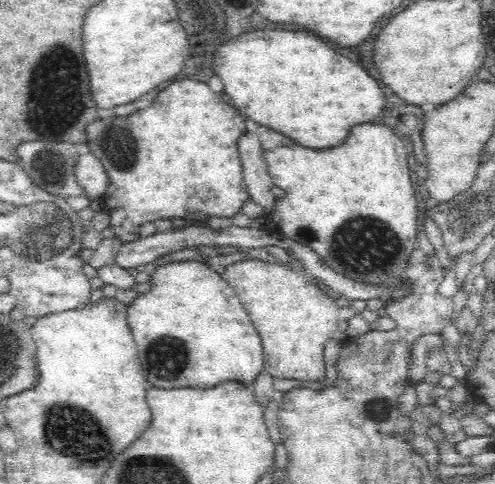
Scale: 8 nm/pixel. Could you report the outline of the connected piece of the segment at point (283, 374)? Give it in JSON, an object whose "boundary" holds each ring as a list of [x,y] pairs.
{"boundary":[[[244,256],[240,261],[230,264],[221,276],[232,287],[260,334],[265,353],[264,372],[274,379],[322,382],[325,367],[323,351],[326,342],[339,336],[337,330],[341,322],[340,307],[336,305],[334,296],[323,288],[318,288],[307,275],[300,274],[288,266]]]}

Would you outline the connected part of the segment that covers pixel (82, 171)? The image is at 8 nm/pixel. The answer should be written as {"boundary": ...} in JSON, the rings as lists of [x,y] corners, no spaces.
{"boundary":[[[81,151],[74,173],[76,173],[78,182],[84,187],[86,196],[90,201],[99,200],[102,194],[106,192],[109,184],[108,173],[102,166],[102,162],[94,154]]]}

